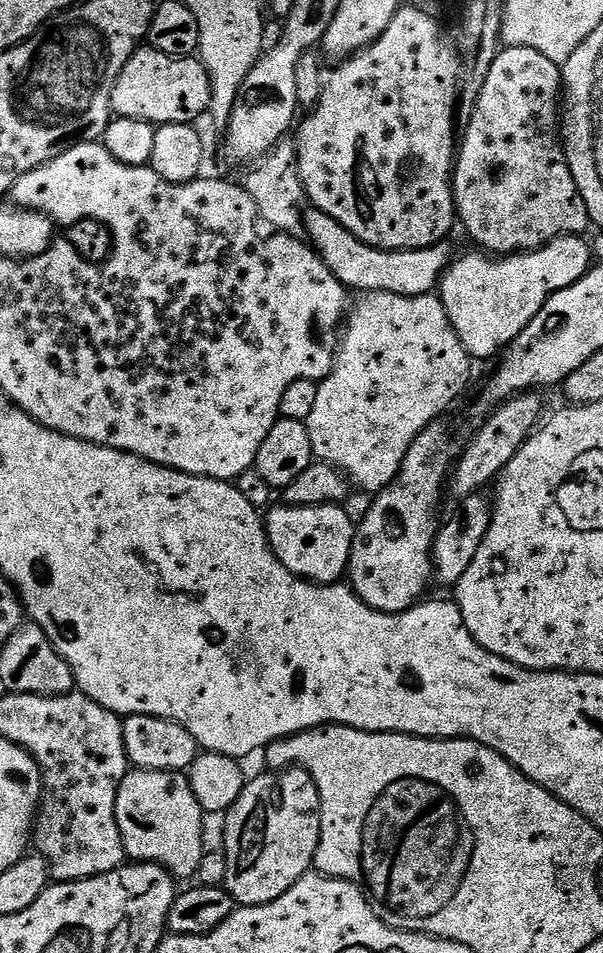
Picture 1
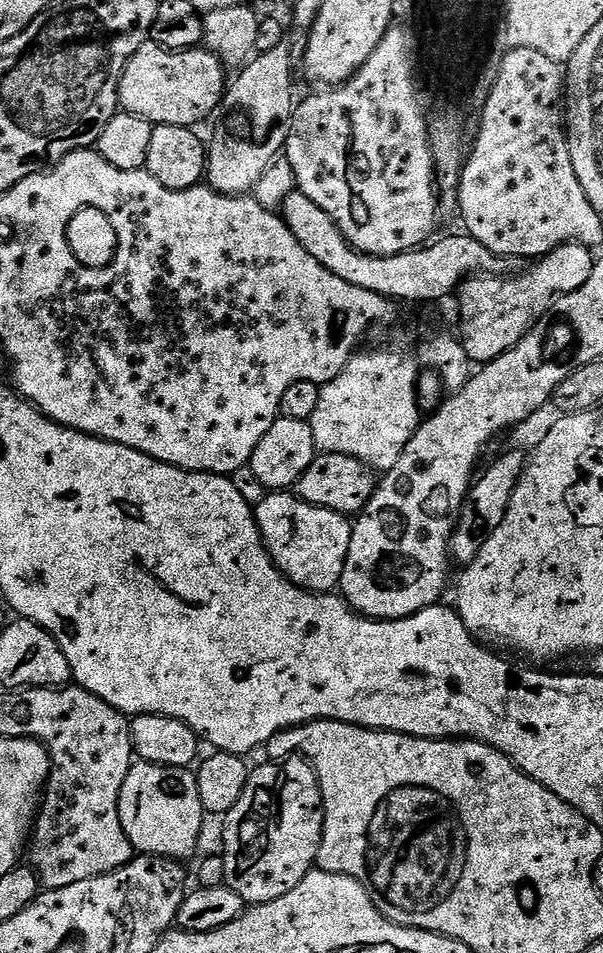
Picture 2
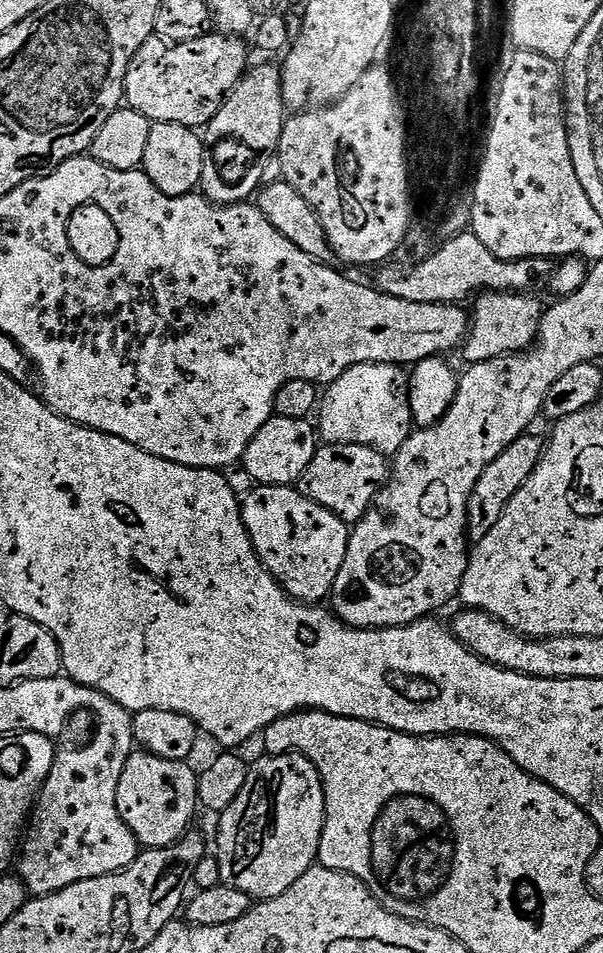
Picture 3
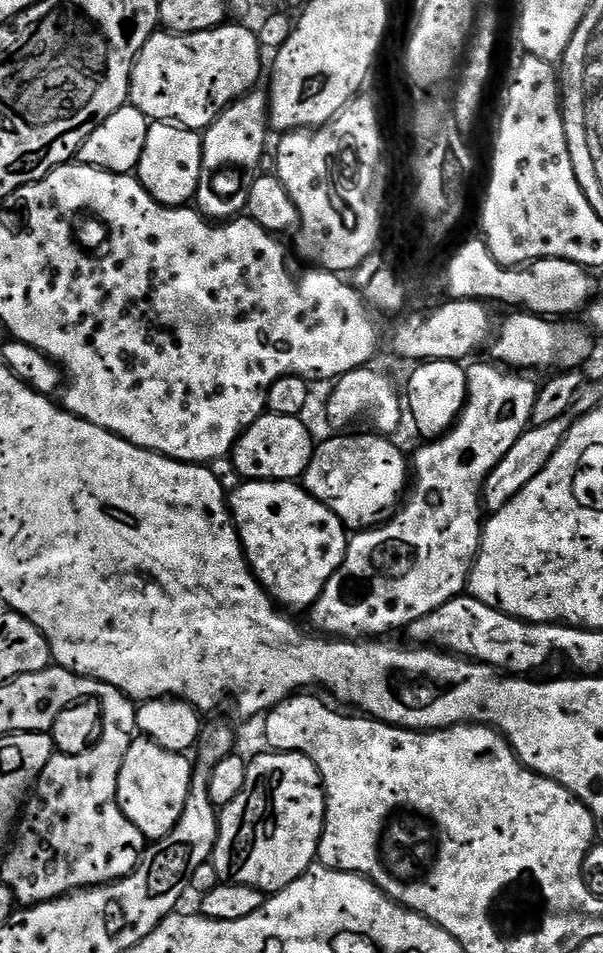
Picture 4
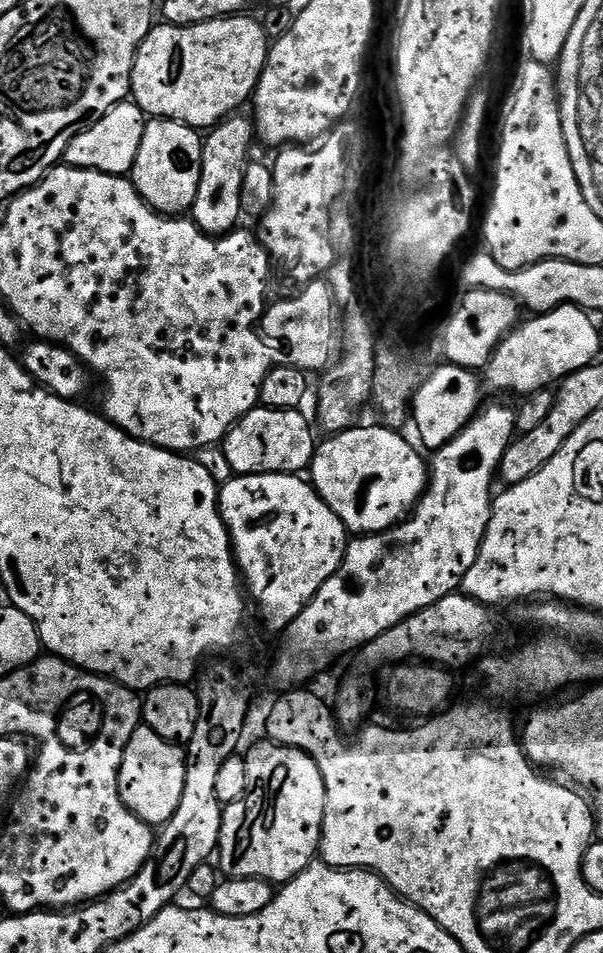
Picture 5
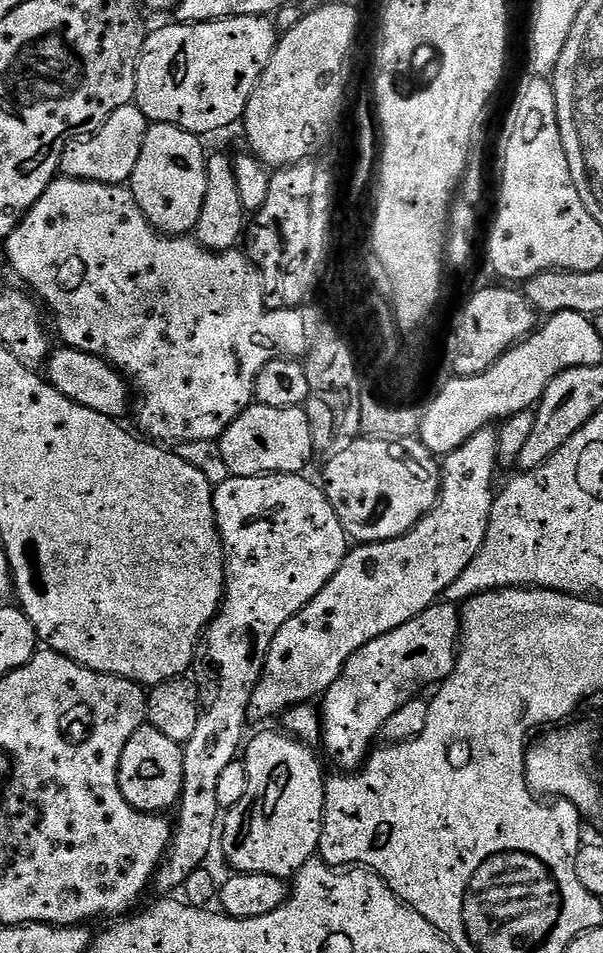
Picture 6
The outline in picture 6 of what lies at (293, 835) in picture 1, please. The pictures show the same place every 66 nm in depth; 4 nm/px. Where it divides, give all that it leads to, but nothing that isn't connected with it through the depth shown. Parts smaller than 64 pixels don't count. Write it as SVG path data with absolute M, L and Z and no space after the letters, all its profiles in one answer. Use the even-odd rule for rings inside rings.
M283 731L260 732L247 741L242 752L250 786L246 798L233 808L227 809L222 820L222 844L228 864L236 872L253 872L271 876L291 877L299 872L307 860L317 855L320 836L324 832L324 786L325 773L320 773L320 764L307 743L301 742Z

